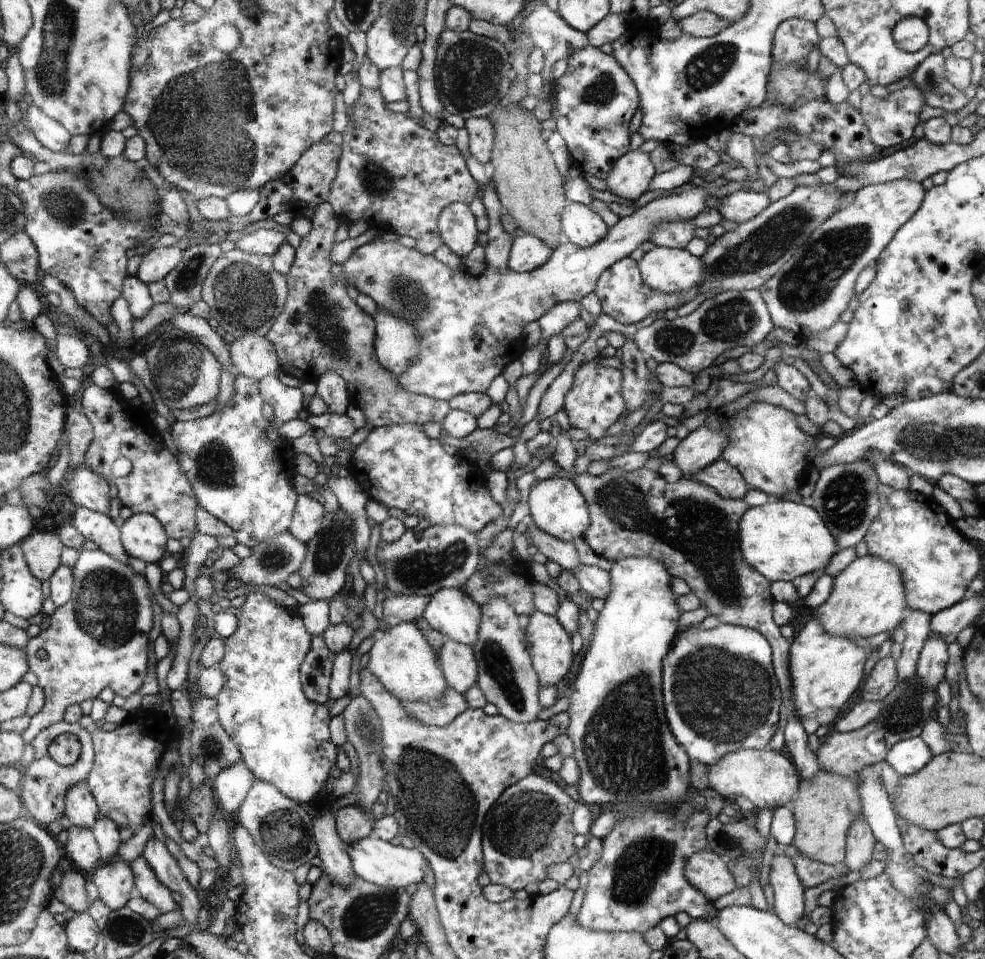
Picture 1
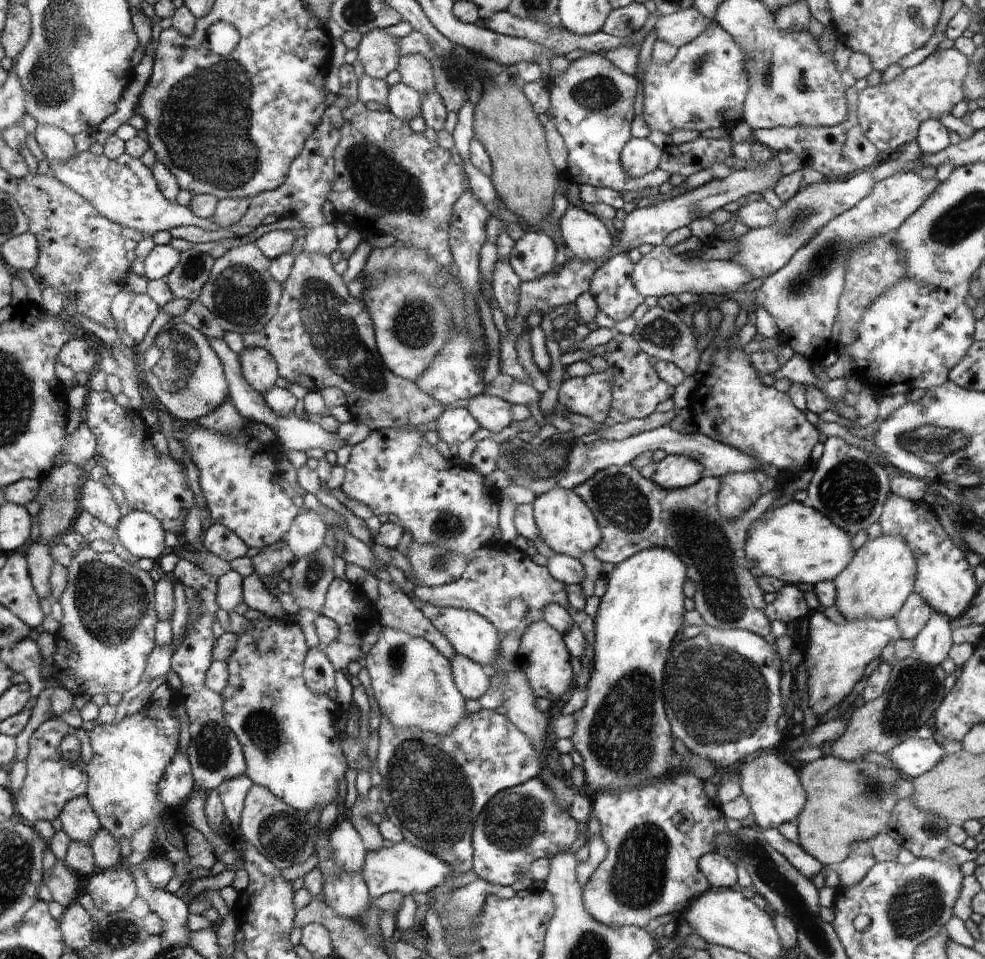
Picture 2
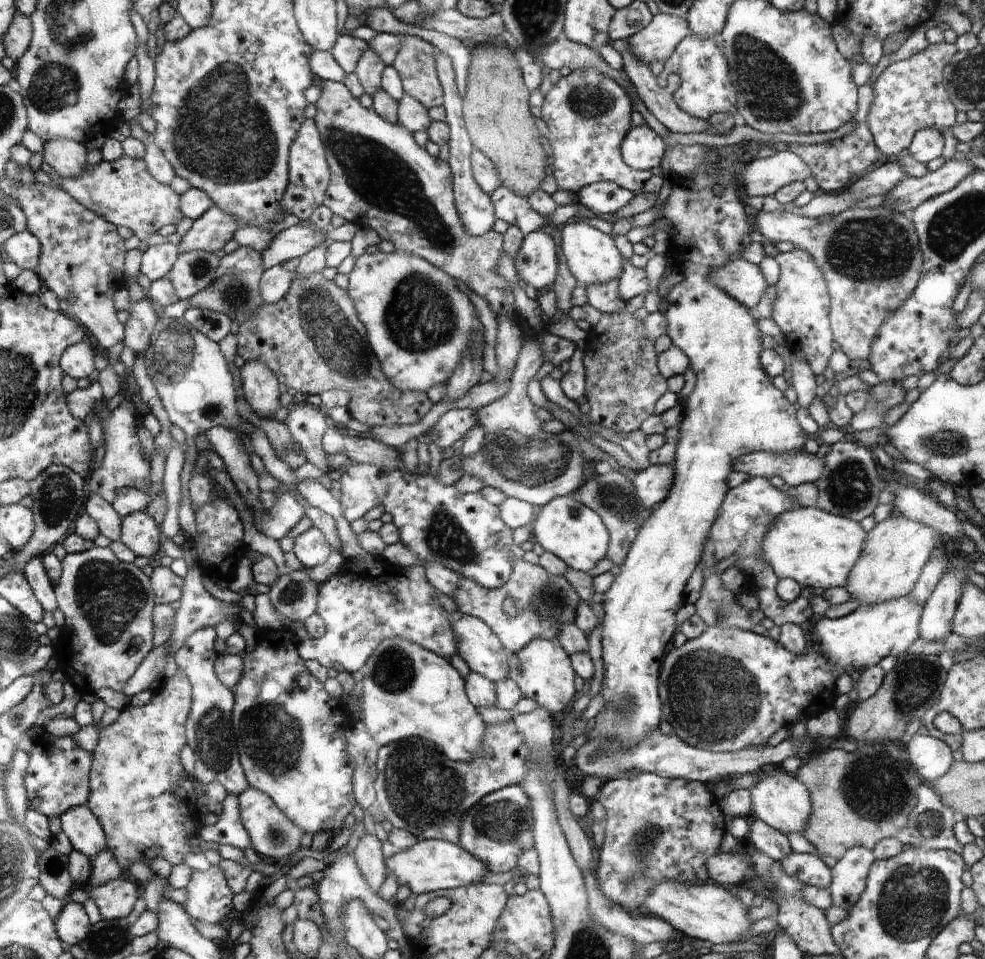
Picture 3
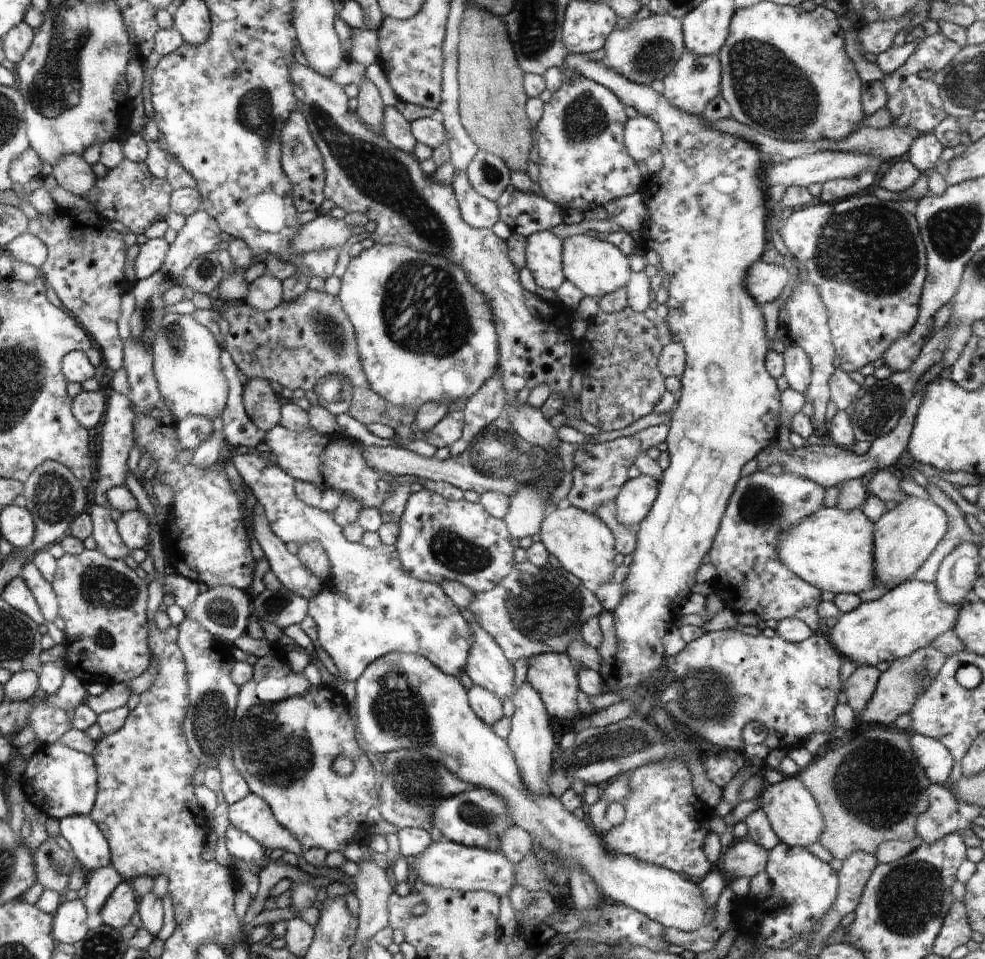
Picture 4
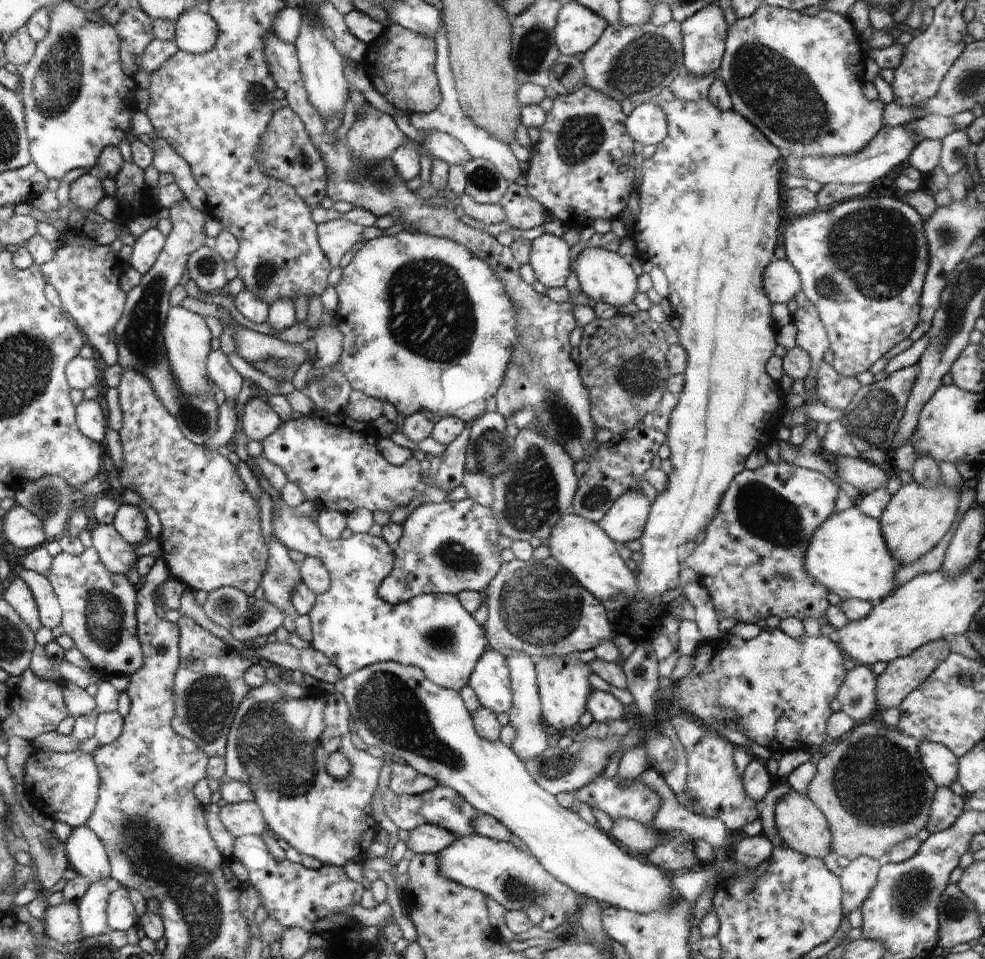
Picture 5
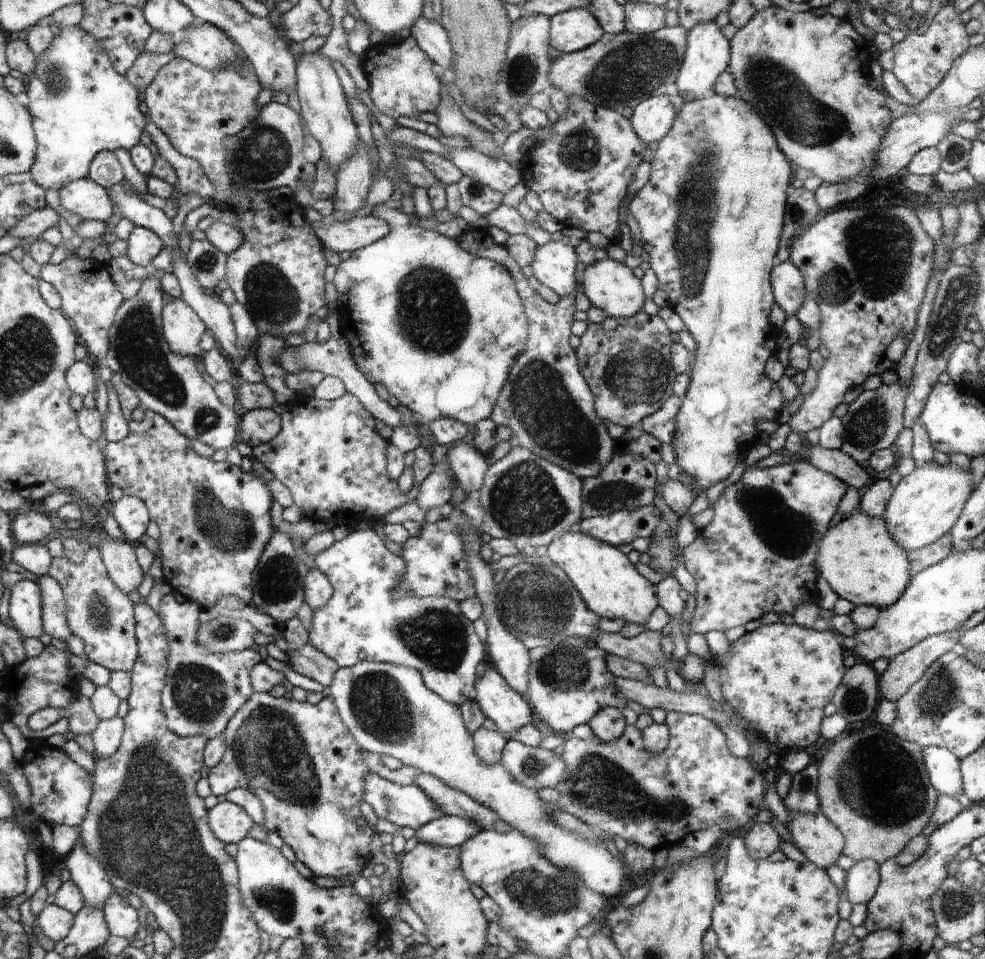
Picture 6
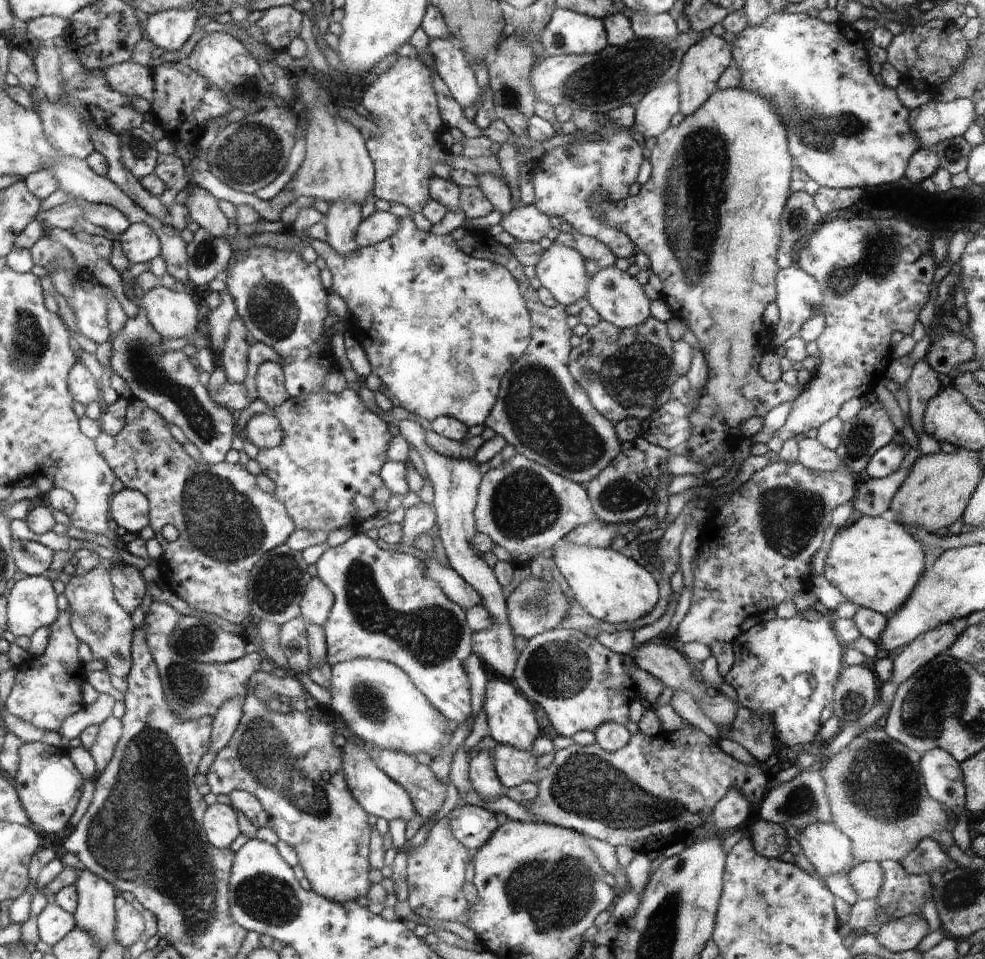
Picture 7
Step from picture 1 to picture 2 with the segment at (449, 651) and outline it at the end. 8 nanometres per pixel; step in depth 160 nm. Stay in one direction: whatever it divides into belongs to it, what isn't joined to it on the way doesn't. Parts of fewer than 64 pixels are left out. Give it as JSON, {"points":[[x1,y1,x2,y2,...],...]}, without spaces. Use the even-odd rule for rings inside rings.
{"points":[[461,654,454,655,450,662,457,688,468,701,477,700,483,692,488,690,491,684,490,676,481,664]]}

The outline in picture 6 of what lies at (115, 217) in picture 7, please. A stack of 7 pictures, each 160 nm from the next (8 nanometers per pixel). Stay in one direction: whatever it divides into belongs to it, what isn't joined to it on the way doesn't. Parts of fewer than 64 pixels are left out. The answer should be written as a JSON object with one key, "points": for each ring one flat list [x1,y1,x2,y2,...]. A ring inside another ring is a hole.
{"points":[[89,176,65,184,59,193,61,208,82,216,83,220,102,220,105,223,114,212,109,192]]}

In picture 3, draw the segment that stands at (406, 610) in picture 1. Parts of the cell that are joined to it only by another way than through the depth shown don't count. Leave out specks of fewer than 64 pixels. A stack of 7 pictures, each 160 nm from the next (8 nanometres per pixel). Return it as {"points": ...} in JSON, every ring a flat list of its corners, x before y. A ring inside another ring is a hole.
{"points":[[510,553,509,556,513,557,513,574,501,587,484,588,477,581,461,578,456,594,451,597,456,602,458,611,485,622,501,640,503,647,510,654,516,654,536,638,556,639,560,628,576,619,580,598,566,578,546,572,542,565,533,565,524,559,517,558,514,553],[506,598,512,598,523,607,523,612,520,612,516,618,510,618,504,613,502,604]]}

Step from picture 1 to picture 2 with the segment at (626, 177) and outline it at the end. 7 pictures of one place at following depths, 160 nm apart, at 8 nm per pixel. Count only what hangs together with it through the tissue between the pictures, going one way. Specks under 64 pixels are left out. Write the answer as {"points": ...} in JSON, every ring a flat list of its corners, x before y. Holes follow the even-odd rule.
{"points":[[633,138,625,144,621,152,622,168,631,177,648,175,660,168,662,155,662,150,648,139]]}

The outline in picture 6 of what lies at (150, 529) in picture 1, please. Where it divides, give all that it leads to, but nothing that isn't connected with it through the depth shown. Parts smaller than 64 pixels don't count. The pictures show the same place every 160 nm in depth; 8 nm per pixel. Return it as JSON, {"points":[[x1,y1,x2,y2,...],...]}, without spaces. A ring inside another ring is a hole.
{"points":[[128,494,114,502,111,514,123,532,122,538,128,538,130,542,138,542,140,536,144,537,146,526,151,521,151,518,148,518,148,511,143,500]]}

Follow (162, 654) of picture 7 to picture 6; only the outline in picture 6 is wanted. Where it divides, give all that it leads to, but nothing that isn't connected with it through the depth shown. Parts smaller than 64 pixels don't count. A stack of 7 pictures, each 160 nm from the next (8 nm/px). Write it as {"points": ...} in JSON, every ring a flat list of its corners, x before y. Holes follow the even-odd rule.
{"points":[[174,592,161,597,162,624,169,633,169,666,166,675,165,687,161,690,161,700,164,703,165,716,168,718,168,727,179,737,205,736,207,740,225,732,228,722,234,713,252,696,252,670,262,657,255,648,244,649,238,652,213,653,199,643,200,616,202,608,197,602,190,599,179,601]]}

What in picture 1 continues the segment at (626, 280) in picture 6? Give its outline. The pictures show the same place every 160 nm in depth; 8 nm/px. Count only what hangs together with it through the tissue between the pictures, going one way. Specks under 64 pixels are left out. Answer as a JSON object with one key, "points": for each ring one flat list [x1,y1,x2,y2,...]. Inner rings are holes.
{"points":[[570,201,562,215,562,230,566,240,576,246,592,247,608,234,608,226,588,205]]}

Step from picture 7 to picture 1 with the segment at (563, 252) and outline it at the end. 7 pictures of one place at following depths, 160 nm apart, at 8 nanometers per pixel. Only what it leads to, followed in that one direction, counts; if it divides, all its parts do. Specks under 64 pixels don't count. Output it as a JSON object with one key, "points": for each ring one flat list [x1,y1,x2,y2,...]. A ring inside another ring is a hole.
{"points":[[519,232,514,236,508,259,508,268,517,273,527,273,548,262,553,250,542,239]]}

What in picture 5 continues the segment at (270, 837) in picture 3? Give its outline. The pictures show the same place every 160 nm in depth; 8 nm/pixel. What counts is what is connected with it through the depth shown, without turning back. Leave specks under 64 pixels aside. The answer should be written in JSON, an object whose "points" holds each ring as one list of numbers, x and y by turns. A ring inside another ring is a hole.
{"points":[[255,800,240,804,224,804,220,808,220,821,234,838,246,835,261,836,269,830,265,816]]}

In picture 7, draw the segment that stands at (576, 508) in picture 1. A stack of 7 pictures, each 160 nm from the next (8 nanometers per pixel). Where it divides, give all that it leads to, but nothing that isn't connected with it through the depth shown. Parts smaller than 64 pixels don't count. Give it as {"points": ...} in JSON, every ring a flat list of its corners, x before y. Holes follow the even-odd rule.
{"points":[[561,541,555,547,552,560,570,586,570,598,575,598,578,604,596,620,618,624,634,622,646,616,658,602,658,584,650,572,638,566,636,555,630,558,622,556,620,551,604,547,591,547]]}

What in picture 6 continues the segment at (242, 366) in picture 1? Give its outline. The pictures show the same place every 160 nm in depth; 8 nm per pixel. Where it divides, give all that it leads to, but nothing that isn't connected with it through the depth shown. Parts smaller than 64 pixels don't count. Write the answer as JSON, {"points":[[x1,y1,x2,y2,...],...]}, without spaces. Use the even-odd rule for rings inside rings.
{"points":[[252,409,240,417,240,440,255,447,276,438,282,431,281,415,274,409]]}

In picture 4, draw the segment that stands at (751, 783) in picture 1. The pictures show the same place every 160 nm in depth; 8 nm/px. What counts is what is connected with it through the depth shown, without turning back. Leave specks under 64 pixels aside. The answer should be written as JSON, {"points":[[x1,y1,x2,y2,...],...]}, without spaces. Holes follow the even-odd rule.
{"points":[[798,775,784,776,780,782,766,784,757,800,782,843,791,847,807,848,809,844,814,844,818,840,824,828,823,818,816,799]]}

